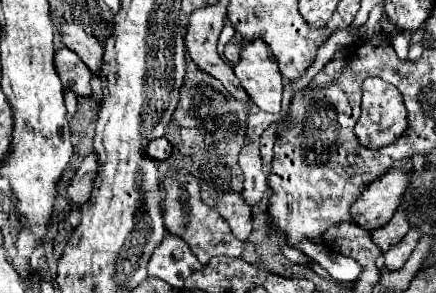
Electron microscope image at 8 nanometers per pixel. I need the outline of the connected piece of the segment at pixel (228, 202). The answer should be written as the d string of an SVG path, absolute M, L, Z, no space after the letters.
M226 193L218 199L214 207L226 221L230 223L232 233L240 239L246 241L246 237L252 231L252 205L248 205L242 197L242 193Z

